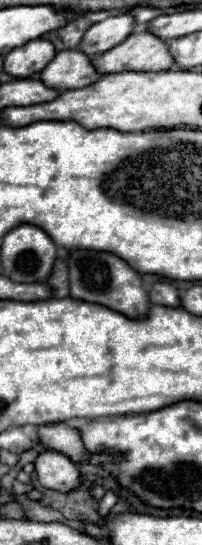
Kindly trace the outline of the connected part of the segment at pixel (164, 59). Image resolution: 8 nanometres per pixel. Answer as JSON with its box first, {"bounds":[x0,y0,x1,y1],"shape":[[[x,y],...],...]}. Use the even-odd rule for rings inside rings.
{"bounds":[93,32,173,74],"shape":[[[133,32],[123,44],[117,44],[109,52],[95,56],[93,66],[99,74],[111,72],[161,72],[173,66],[167,44],[151,32]]]}

